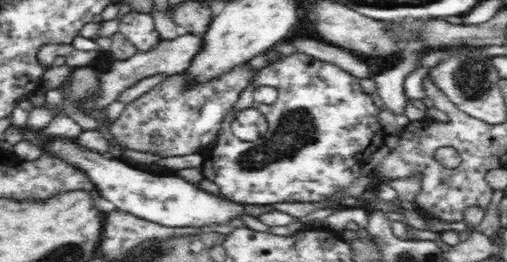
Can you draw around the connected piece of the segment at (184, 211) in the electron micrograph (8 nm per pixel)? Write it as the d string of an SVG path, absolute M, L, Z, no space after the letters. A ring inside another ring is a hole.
M27 123L16 127L21 133L20 141L28 142L40 148L43 155L51 154L83 170L93 181L97 189L103 189L103 197L115 205L115 209L132 213L140 219L161 225L165 228L197 228L209 223L225 225L231 219L243 215L241 203L215 197L207 191L197 189L193 183L177 175L151 175L139 169L133 169L125 163L117 163L117 158L107 158L103 154L83 147L76 142L76 138L50 137L43 134L43 130L29 128Z

